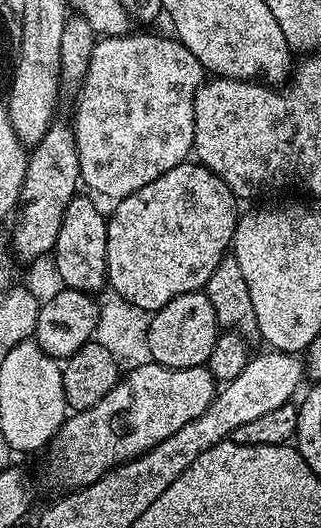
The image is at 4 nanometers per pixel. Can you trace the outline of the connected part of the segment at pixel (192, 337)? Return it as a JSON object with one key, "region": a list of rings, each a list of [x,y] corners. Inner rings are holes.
{"region":[[[205,291],[189,292],[172,298],[163,308],[150,317],[150,325],[147,330],[146,349],[149,359],[155,364],[163,364],[166,368],[200,368],[209,361],[212,354],[212,346],[216,346],[220,335],[220,327],[217,322],[216,312],[212,302],[207,298]]]}

